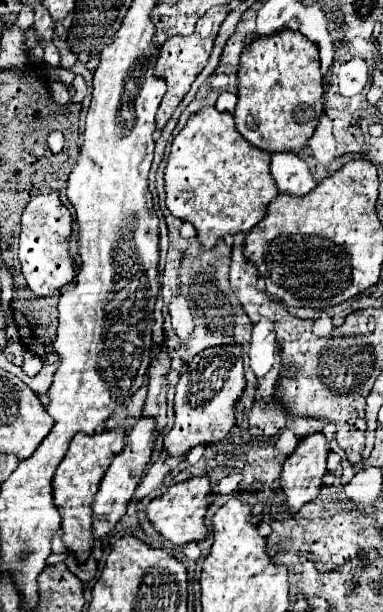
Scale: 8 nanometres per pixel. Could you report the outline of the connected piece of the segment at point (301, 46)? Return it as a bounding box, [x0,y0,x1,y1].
[233,29,323,153]

